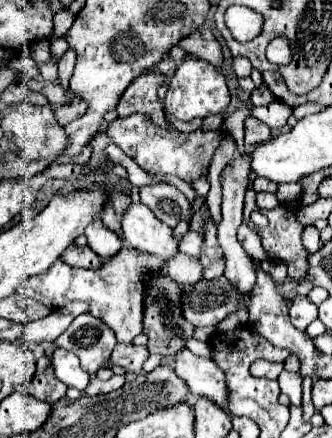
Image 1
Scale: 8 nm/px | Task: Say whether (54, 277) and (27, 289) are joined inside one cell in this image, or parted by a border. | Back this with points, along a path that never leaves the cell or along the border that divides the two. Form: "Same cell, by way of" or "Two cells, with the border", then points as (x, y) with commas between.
Same cell, by way of (39, 286)

